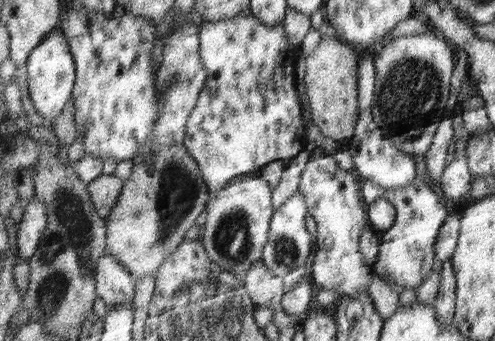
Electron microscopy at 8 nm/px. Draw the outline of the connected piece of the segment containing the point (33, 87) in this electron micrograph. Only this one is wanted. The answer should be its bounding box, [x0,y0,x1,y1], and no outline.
[26,29,77,125]

